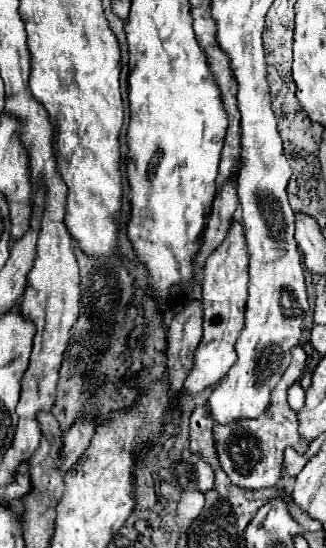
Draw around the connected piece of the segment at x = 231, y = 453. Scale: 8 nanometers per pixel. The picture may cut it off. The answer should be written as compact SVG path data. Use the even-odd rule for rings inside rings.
M301 347L291 349L291 365L283 373L279 385L271 389L271 401L267 407L267 413L257 419L243 419L235 421L231 425L219 425L215 423L213 437L215 437L215 451L219 457L221 469L227 473L233 485L239 485L241 489L263 489L263 487L275 487L281 477L281 463L283 463L283 451L292 447L300 455L303 455L310 443L303 441L297 433L297 417L295 411L287 403L287 389L299 381L303 367L305 367L307 355Z

